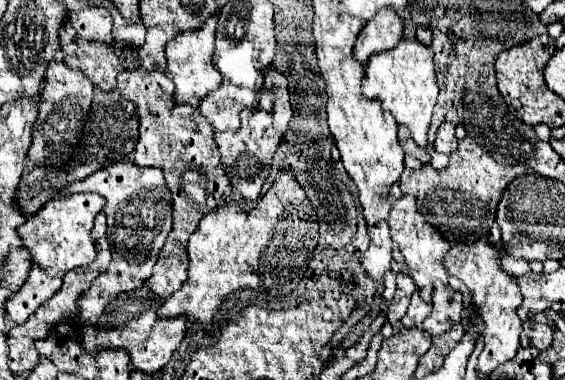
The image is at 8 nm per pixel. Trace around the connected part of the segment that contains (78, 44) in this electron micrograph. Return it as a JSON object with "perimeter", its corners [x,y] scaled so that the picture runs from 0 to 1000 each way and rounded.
{"perimeter":[[[124,50],[110,66],[106,82],[110,150],[120,176],[145,182],[170,218],[173,234],[198,239],[205,234],[205,197],[219,187],[209,150],[188,113],[149,108],[135,92]]]}

